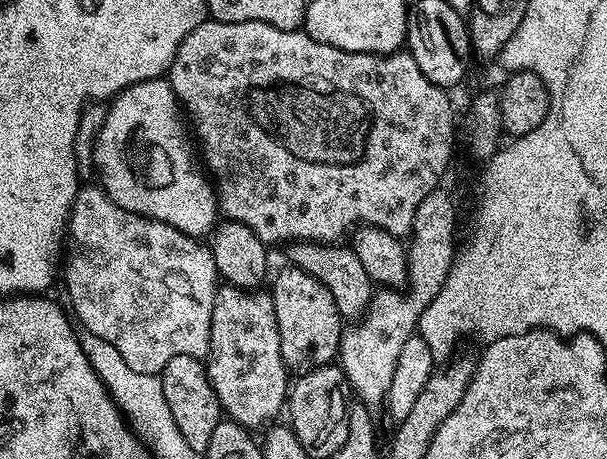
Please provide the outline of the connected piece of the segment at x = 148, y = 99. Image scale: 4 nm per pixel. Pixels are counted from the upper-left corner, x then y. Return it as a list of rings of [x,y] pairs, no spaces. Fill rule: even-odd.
[[[161,77],[138,82],[117,95],[109,103],[108,109],[107,119],[92,142],[96,174],[98,178],[102,177],[100,185],[106,195],[120,204],[120,208],[160,220],[192,238],[201,239],[202,234],[209,235],[220,218],[216,190],[211,179],[204,173],[196,154],[194,159],[185,128],[178,126],[180,103],[175,98],[169,81]]]

